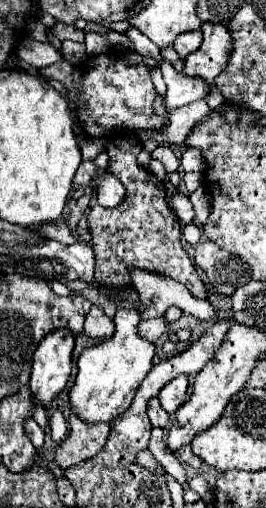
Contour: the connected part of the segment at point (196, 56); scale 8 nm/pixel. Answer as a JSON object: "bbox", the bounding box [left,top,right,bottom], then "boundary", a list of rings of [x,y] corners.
{"bbox":[185,22,231,88],"boundary":[[[205,22],[203,44],[185,58],[185,74],[191,78],[201,78],[209,88],[215,86],[215,78],[227,66],[227,56],[231,52],[231,36],[227,26]]]}

